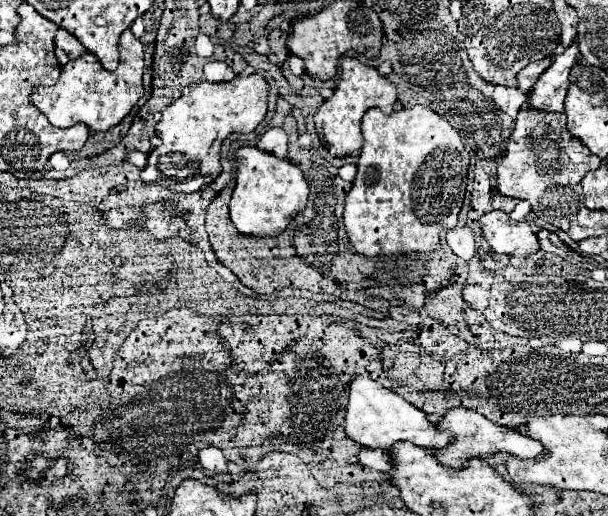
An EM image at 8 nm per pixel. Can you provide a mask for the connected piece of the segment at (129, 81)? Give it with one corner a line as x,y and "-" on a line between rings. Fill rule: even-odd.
126,29
120,35
120,65
116,71
106,71
92,53
84,53
78,59
70,59
60,73
60,79
52,87
36,87
30,95
32,103
48,117
54,127
72,127
74,123
84,123
92,131
106,131
118,125
136,101
142,97
142,69
144,55
142,43

